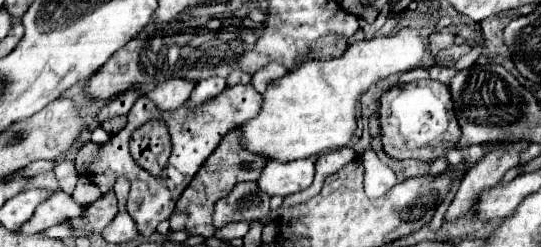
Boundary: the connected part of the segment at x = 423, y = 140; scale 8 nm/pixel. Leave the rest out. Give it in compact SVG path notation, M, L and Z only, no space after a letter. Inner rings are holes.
M423 79L405 83L385 91L379 99L381 111L381 135L383 135L383 149L395 159L419 159L419 161L433 161L443 157L461 137L461 127L453 125L455 111L451 91L445 83Z

